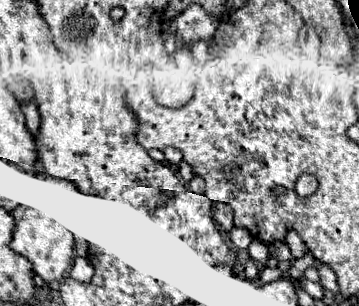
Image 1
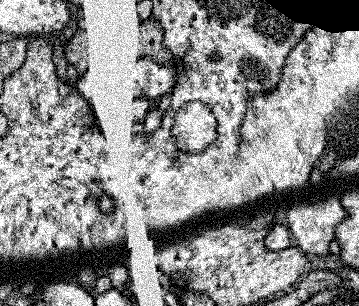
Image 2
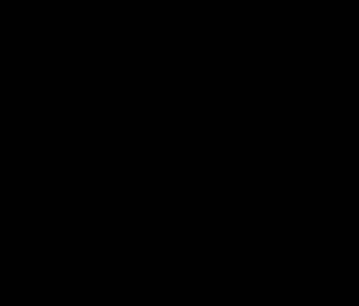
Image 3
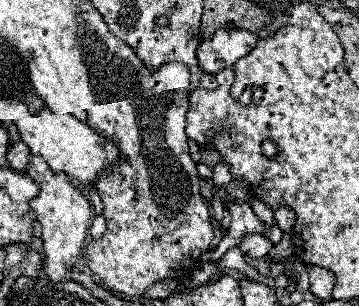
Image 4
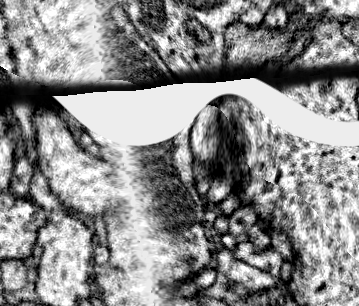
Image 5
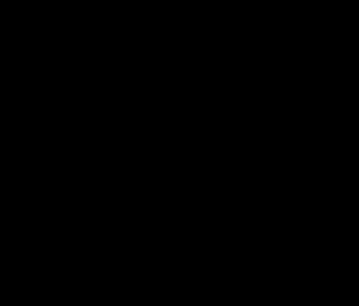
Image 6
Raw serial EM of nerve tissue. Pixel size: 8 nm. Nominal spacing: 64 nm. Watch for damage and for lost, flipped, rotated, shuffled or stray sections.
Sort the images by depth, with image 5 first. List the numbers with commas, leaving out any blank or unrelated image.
5, 4, 2, 1

